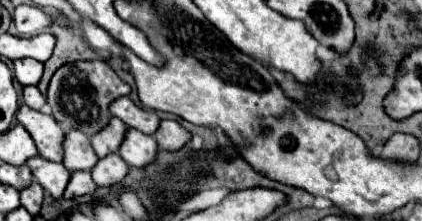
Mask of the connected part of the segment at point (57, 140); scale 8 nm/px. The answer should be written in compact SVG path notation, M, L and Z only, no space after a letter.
M20 105L16 119L26 127L26 131L32 135L40 157L60 163L62 161L62 139L64 131L54 121L52 115L44 115L40 111L30 109L28 105Z

